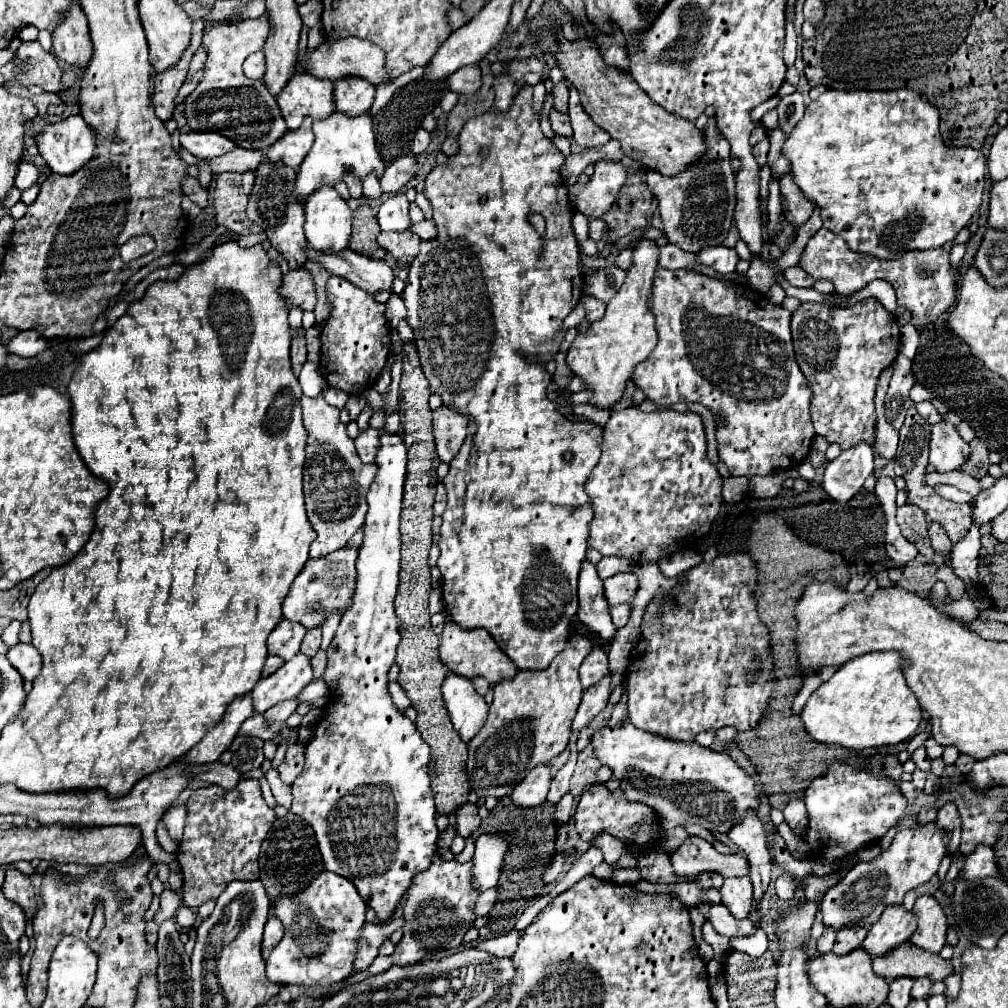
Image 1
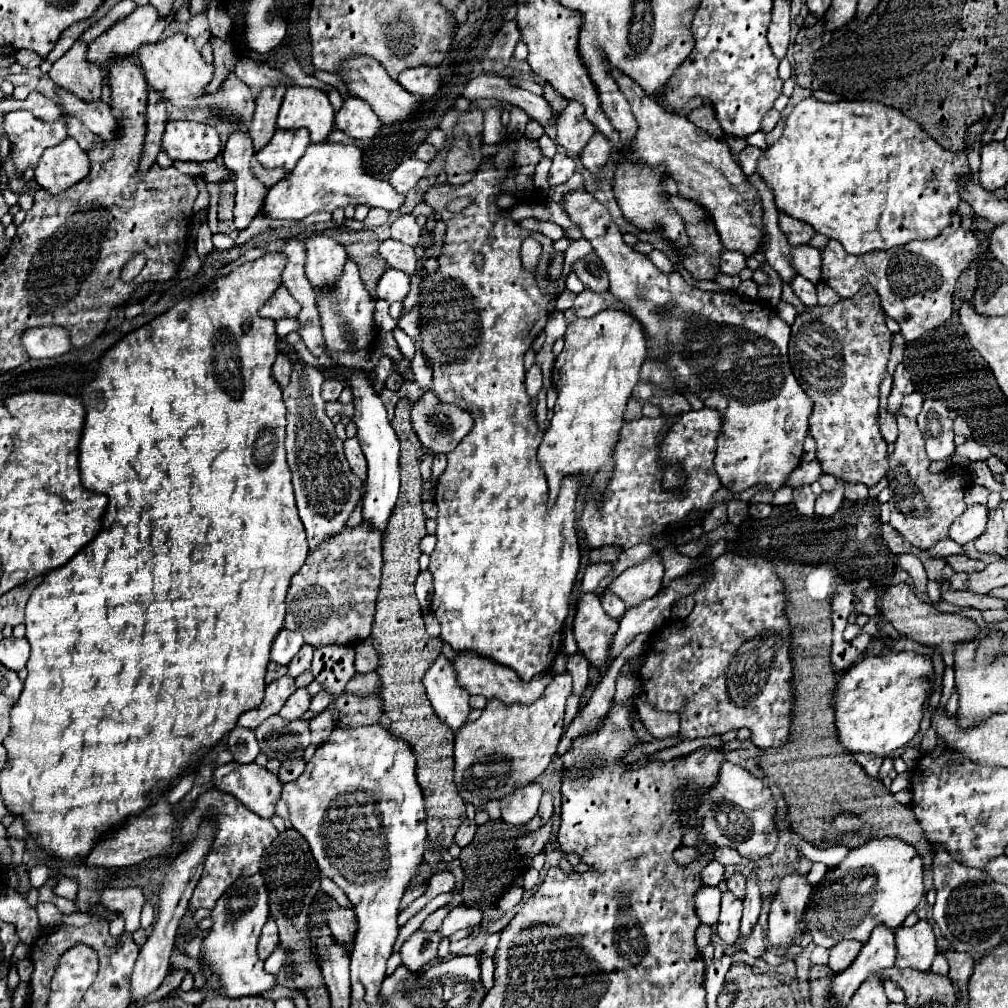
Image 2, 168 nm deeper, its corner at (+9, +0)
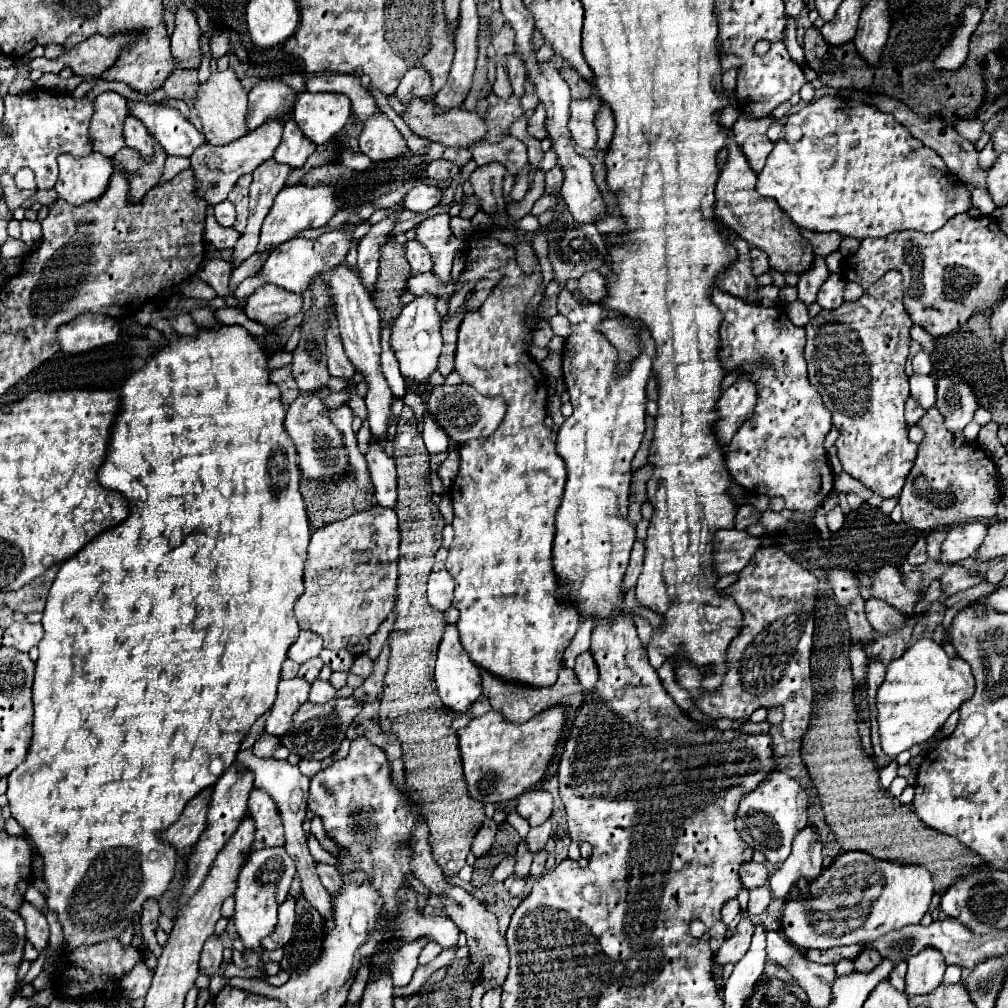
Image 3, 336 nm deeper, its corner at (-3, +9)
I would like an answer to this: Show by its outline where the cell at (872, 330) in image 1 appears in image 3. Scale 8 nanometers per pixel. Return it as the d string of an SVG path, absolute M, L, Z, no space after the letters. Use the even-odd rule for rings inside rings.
M888 271L858 301L842 303L838 309L822 309L810 319L806 329L806 363L812 387L824 399L832 413L832 425L840 431L836 439L842 469L882 497L896 497L902 491L904 477L916 459L916 443L908 441L904 421L904 401L908 397L908 377L904 363L908 357L912 319L902 305L902 275Z

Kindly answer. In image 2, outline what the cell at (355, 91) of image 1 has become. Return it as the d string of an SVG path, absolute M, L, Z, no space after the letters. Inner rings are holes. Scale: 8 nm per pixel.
M360 98L344 100L342 110L336 114L336 128L344 130L350 138L356 140L358 148L366 148L372 138L380 132L380 120L372 112L372 108Z

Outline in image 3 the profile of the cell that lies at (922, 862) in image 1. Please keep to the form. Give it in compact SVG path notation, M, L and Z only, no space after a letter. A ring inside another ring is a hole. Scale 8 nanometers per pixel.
M844 851L804 891L794 889L792 899L786 903L786 909L782 913L780 927L786 939L802 949L832 949L840 945L854 945L856 941L874 941L876 937L882 937L892 929L902 929L904 925L920 923L920 919L930 907L932 895L932 873L924 865L886 861L872 857L864 851Z

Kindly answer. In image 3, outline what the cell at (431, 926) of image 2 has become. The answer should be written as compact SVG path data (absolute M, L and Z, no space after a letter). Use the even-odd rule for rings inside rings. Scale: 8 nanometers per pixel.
M422 937L418 941L412 941L412 943L406 943L400 947L400 951L396 953L394 957L394 965L390 967L392 971L392 981L396 987L404 987L410 983L412 975L414 975L414 969L418 967L418 955L422 951L422 947L428 943L430 939L428 937Z

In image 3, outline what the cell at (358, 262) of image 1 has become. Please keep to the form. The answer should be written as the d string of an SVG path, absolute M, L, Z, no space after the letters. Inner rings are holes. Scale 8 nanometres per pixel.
M418 273L414 277L408 277L406 291L412 295L452 295L454 283L440 283L432 273Z

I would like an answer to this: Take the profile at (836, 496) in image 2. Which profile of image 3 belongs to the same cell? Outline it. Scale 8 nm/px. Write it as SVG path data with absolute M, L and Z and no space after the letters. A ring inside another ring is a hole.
M836 505L832 511L828 511L826 515L826 521L828 521L828 527L830 531L838 531L844 523L844 513L842 513L842 505Z

